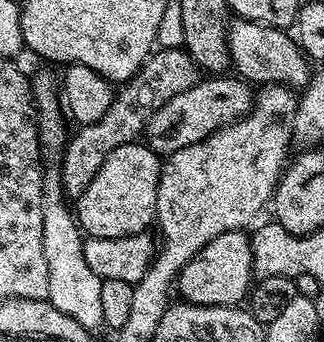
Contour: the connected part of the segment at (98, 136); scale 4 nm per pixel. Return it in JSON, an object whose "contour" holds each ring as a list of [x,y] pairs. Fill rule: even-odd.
{"contour":[[[185,47],[163,48],[147,56],[142,69],[117,89],[112,106],[108,108],[104,118],[100,118],[100,122],[81,125],[77,129],[78,133],[75,136],[73,133],[61,149],[60,175],[62,191],[67,197],[82,196],[88,182],[96,178],[96,170],[100,170],[104,158],[108,158],[108,154],[112,154],[116,146],[135,143],[145,133],[152,114],[160,110],[164,102],[176,98],[176,94],[184,94],[184,90],[198,83],[199,79],[200,69]]]}

